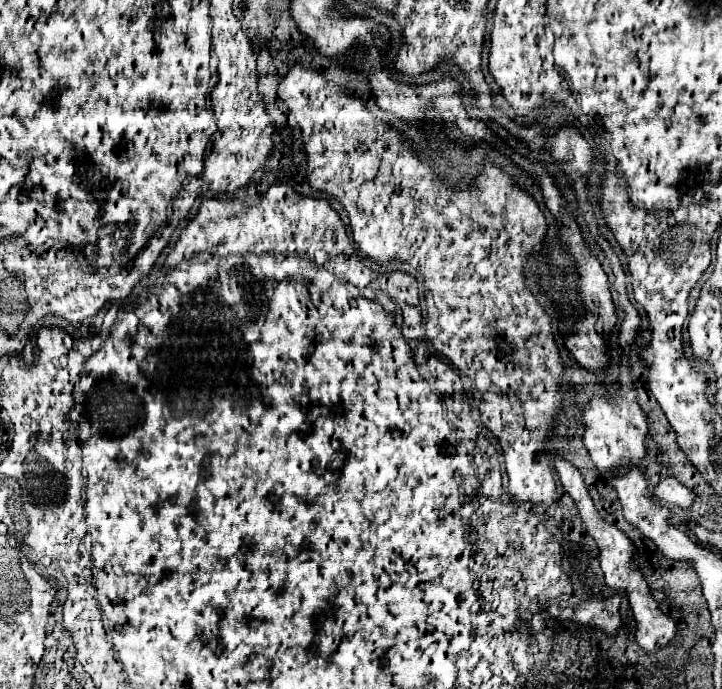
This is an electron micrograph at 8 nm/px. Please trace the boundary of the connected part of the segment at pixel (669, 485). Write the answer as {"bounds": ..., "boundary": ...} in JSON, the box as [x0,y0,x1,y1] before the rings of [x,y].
{"bounds":[654,477,694,509],"boundary":[[[672,477],[660,481],[656,485],[654,495],[660,497],[662,501],[666,501],[666,503],[680,505],[682,509],[688,509],[692,505],[692,501],[694,501],[694,493],[690,489],[686,489],[682,483],[678,483],[676,479],[672,479]]]}

